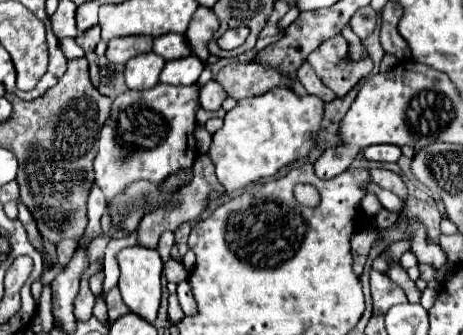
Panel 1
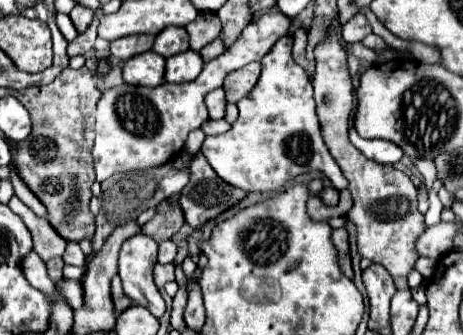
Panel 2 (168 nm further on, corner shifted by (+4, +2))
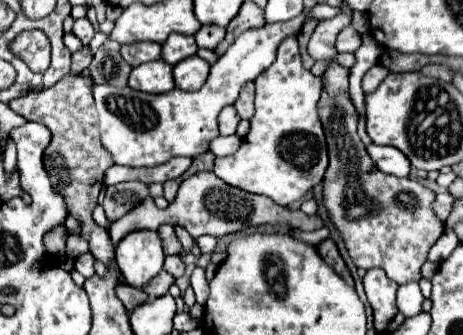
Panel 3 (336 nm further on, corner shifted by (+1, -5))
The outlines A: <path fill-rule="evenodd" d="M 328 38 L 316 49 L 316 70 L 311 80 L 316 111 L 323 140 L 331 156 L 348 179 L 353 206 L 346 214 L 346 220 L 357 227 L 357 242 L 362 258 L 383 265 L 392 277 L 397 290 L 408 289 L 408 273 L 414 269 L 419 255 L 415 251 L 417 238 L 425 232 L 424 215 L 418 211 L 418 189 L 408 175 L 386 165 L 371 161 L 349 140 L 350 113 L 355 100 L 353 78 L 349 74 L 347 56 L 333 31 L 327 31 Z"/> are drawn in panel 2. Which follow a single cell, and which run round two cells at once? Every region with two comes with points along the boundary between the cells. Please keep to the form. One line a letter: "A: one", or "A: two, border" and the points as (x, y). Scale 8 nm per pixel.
A: one

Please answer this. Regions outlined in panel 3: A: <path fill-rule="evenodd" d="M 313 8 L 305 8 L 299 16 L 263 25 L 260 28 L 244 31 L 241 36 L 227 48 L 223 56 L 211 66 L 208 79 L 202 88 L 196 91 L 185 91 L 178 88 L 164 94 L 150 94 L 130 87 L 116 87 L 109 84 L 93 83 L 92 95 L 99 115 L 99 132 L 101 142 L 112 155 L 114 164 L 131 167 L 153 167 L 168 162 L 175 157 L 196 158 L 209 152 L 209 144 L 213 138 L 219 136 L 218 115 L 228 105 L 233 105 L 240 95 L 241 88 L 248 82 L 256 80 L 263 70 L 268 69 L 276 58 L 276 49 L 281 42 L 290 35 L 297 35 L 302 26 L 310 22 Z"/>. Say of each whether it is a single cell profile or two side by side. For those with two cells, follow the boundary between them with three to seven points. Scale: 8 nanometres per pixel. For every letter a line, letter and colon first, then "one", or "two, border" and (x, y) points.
A: one

